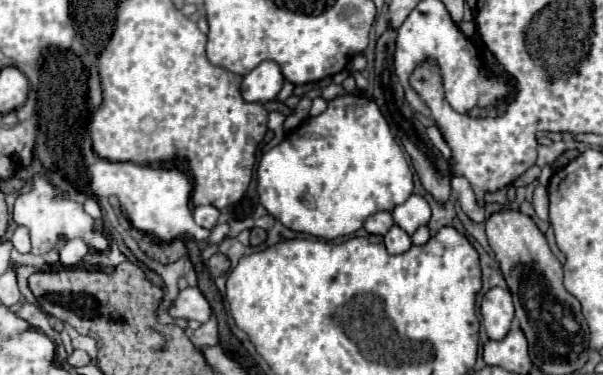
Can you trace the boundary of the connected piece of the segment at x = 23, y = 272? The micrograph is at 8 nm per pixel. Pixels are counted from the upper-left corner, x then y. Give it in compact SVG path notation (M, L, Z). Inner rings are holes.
M18 266L16 272L18 272L18 288L22 292L22 296L28 300L28 302L34 302L34 296L28 288L28 276L34 274L36 270L42 270L42 268L34 268L34 266Z

